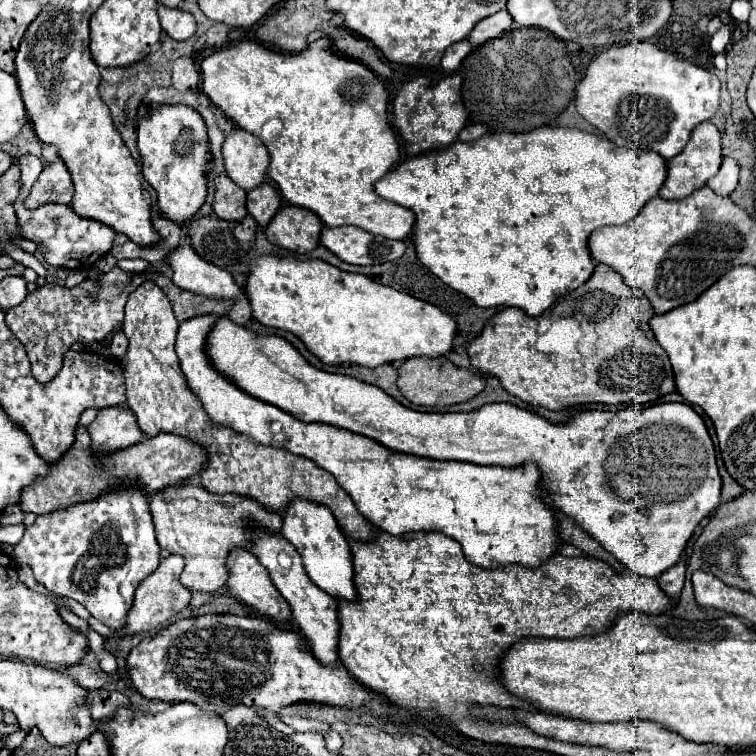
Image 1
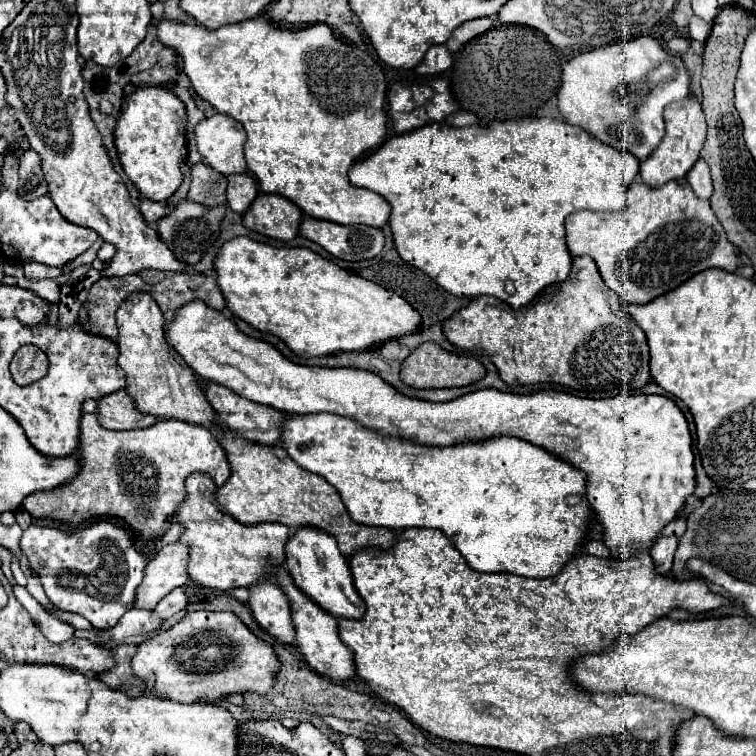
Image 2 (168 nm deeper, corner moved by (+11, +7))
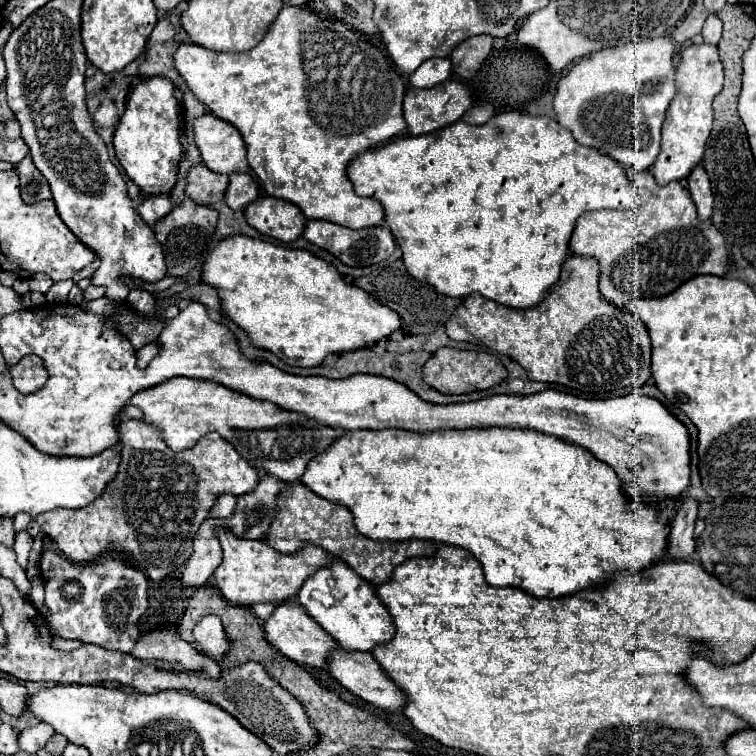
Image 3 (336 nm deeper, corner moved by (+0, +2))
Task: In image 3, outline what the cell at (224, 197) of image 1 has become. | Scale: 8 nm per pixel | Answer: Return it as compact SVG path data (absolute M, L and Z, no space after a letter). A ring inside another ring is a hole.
M194 164L186 176L186 196L196 204L214 204L224 198L228 176L208 170L204 164Z

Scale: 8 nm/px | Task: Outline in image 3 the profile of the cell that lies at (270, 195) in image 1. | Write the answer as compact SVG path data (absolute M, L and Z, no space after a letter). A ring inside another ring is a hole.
M236 172L228 174L230 184L224 192L224 202L232 210L244 210L252 200L258 198L258 184L250 172Z

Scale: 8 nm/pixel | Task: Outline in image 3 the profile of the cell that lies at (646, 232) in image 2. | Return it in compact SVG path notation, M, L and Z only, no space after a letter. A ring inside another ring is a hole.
M626 168L630 180L636 188L648 192L648 202L644 202L636 210L596 210L584 212L576 220L576 228L570 238L570 250L580 256L592 256L600 264L600 292L614 306L622 308L632 298L658 298L670 294L680 284L698 274L714 274L724 276L730 270L728 246L724 236L712 226L710 220L702 222L696 214L696 206L690 200L688 190L680 186L680 182L670 182L666 186L658 186L650 176L650 170L636 172Z

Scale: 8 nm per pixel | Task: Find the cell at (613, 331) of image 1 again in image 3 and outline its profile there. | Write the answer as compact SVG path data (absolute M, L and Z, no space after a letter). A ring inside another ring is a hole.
M570 256L564 264L562 264L562 272L560 272L560 278L558 282L550 288L550 292L546 294L546 298L538 304L538 306L532 306L532 308L526 308L526 310L518 310L518 308L510 308L510 306L504 306L504 304L498 304L494 300L488 300L480 294L470 294L464 298L464 302L454 310L452 318L446 322L446 332L452 340L466 340L466 342L472 342L472 344L480 344L480 346L486 346L494 352L500 352L500 354L506 354L510 356L512 360L516 360L526 372L528 372L528 378L530 380L536 380L536 382L550 382L550 384L562 384L562 386L568 386L568 388L574 388L574 390L582 390L586 396L598 396L598 394L604 394L604 392L612 392L612 390L618 390L618 388L626 388L626 386L632 386L632 388L640 388L642 384L648 382L650 378L650 336L648 336L648 330L646 326L636 318L632 316L626 308L618 308L618 306L612 306L608 300L604 300L604 296L600 294L600 288L598 288L598 276L600 276L600 266L594 258L588 258L588 256Z

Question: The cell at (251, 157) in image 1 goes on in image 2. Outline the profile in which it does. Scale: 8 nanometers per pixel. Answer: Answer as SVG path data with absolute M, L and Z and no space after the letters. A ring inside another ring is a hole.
M215 113L209 119L203 119L195 127L197 149L203 155L203 161L225 177L245 173L245 131L239 121L229 115Z

